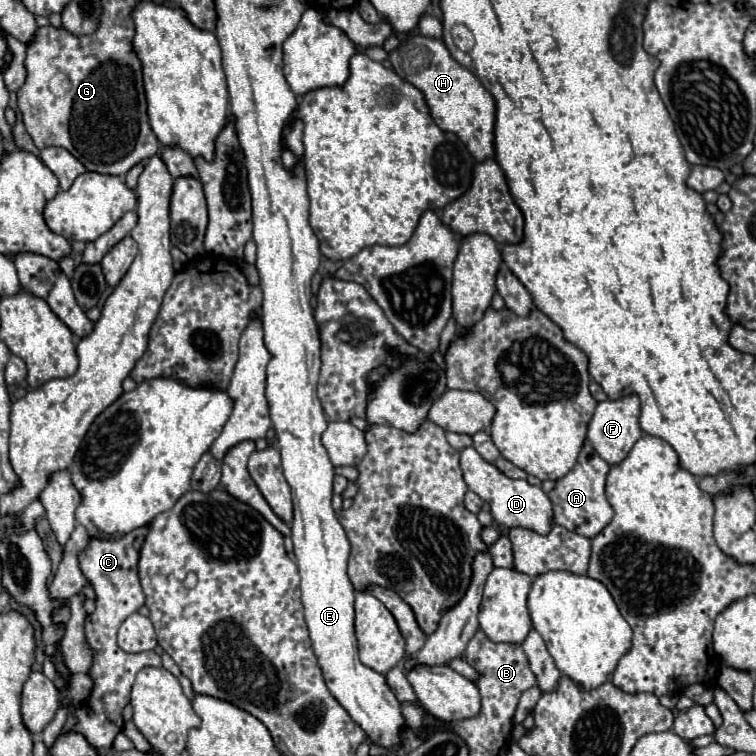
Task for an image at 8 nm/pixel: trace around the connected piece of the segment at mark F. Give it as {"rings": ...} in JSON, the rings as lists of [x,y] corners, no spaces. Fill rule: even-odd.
{"rings":[[[627,395],[621,399],[607,399],[597,403],[597,409],[593,413],[593,419],[587,425],[587,439],[591,443],[591,447],[609,463],[621,463],[627,457],[627,451],[631,451],[631,447],[635,445],[637,439],[641,439],[643,431],[639,427],[639,397],[637,395]]]}

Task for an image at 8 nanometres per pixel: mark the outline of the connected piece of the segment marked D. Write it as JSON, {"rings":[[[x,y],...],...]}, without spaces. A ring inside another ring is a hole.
{"rings":[[[465,447],[461,451],[461,471],[463,471],[463,479],[467,483],[467,487],[477,493],[483,501],[487,501],[491,505],[491,515],[495,517],[495,521],[507,529],[511,527],[527,527],[533,529],[541,535],[545,535],[551,529],[553,523],[553,511],[551,511],[551,501],[549,497],[543,493],[541,487],[529,485],[523,479],[511,479],[505,473],[501,473],[493,463],[485,461],[475,447]]]}

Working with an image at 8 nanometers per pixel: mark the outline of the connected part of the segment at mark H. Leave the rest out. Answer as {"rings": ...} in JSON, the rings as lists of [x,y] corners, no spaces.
{"rings":[[[417,31],[401,35],[399,47],[389,53],[389,61],[401,79],[409,81],[423,93],[437,127],[455,133],[477,161],[493,157],[495,151],[491,151],[491,123],[495,123],[495,101],[491,99],[491,93],[479,83],[479,79],[471,75],[471,71],[455,63],[441,39],[423,37]]]}

